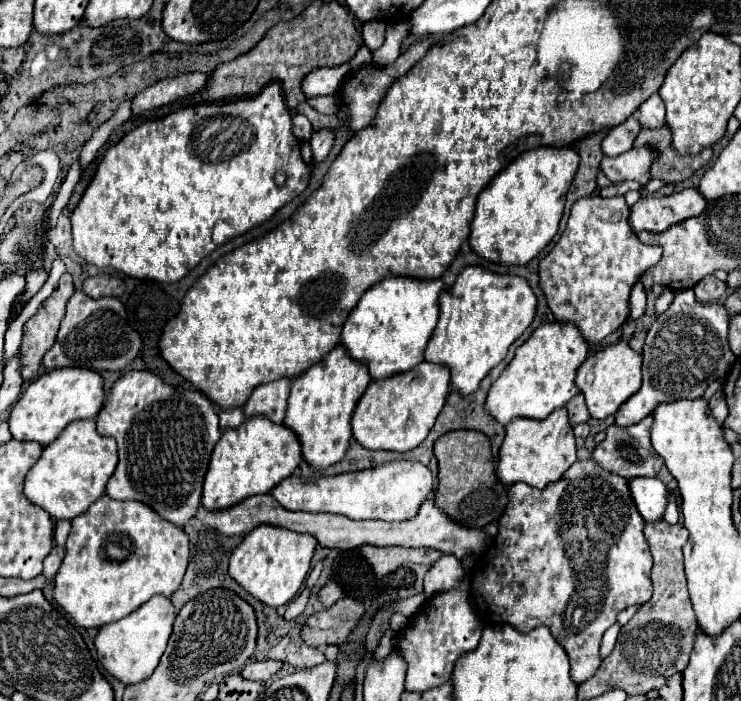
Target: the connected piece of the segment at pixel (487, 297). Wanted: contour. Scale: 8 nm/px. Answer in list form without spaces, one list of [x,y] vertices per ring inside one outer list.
[[[466,266],[456,282],[446,288],[440,296],[440,318],[438,326],[428,342],[428,348],[424,352],[424,358],[428,362],[438,362],[438,364],[448,364],[452,372],[452,386],[460,390],[460,394],[470,394],[474,392],[482,378],[508,354],[508,348],[514,340],[522,336],[522,332],[530,326],[534,312],[538,306],[538,298],[534,290],[530,288],[528,280],[514,276],[514,274],[496,274],[490,272],[482,266]]]

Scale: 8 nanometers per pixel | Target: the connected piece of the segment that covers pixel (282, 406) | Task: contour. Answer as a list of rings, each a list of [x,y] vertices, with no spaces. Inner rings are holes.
[[[280,378],[270,384],[260,384],[252,392],[250,400],[244,404],[246,418],[254,414],[264,414],[272,422],[280,424],[286,416],[288,396],[290,396],[290,378]]]

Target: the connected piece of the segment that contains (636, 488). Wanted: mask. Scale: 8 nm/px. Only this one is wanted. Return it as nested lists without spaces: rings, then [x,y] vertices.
[[[632,478],[628,482],[628,488],[632,492],[632,500],[640,516],[646,522],[662,518],[668,490],[658,478]]]

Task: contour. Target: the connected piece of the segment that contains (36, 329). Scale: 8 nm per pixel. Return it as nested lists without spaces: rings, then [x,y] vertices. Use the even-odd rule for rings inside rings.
[[[64,274],[56,292],[42,304],[42,308],[24,324],[24,338],[20,346],[20,374],[24,382],[36,380],[44,354],[52,348],[56,340],[58,326],[64,318],[64,308],[68,298],[74,294],[72,276]]]

